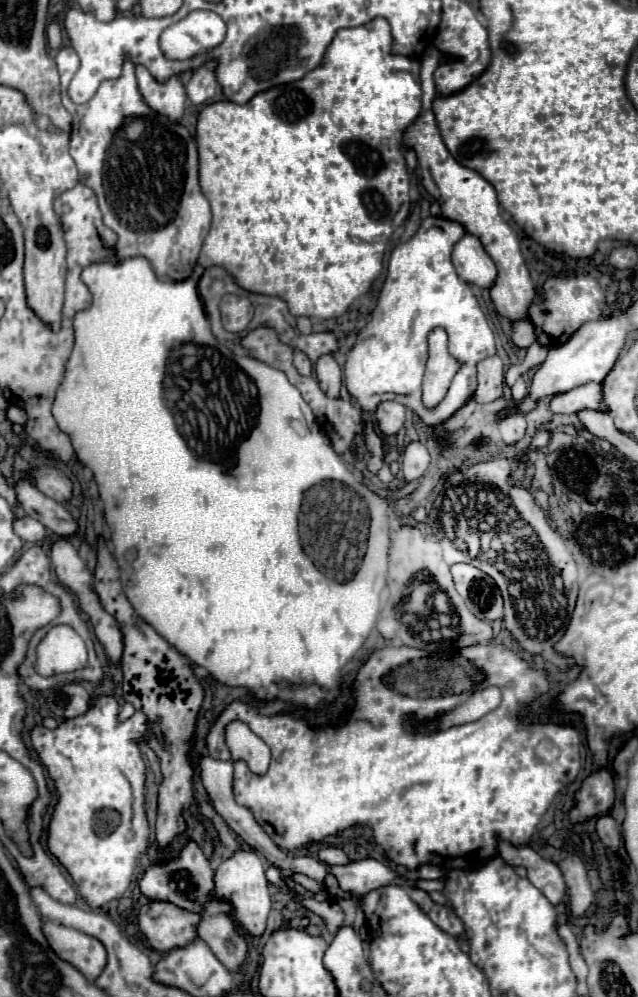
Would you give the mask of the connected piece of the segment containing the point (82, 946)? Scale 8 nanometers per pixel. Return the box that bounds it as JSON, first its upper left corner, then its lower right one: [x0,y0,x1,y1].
[44,921,106,981]

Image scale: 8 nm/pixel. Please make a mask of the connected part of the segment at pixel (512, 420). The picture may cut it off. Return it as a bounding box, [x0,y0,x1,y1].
[498,413,526,445]

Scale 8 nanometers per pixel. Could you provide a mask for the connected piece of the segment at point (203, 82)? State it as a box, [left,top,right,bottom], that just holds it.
[186,59,218,105]

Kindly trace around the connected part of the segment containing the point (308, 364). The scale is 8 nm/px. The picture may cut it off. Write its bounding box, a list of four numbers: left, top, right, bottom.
[294,351,312,375]

